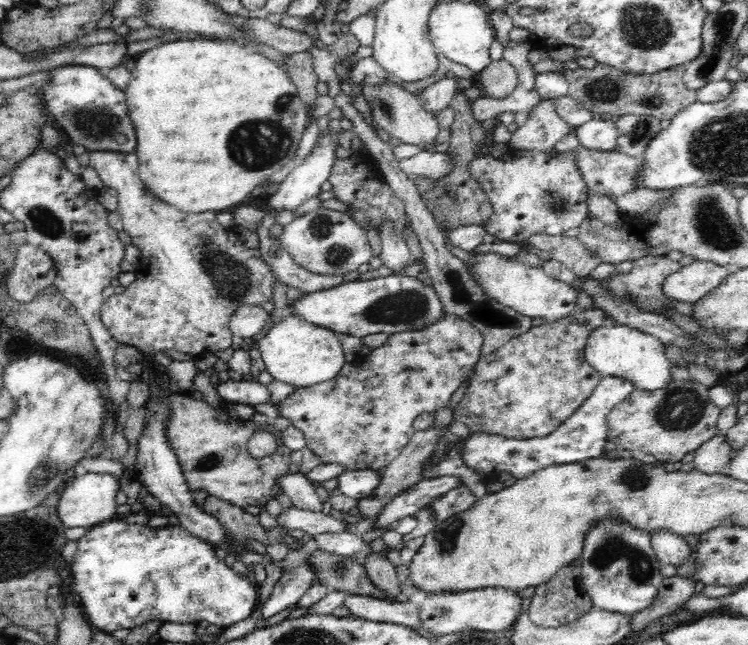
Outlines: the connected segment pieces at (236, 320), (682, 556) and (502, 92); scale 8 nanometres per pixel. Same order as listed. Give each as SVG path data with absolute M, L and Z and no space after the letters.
M242 304L230 317L229 330L238 338L251 338L264 328L268 315L261 306Z
M659 529L650 532L649 535L655 555L662 565L672 564L678 568L682 562L686 562L694 555L692 548L684 541L684 537L673 532Z
M503 58L491 61L482 72L480 72L480 85L482 93L499 102L506 98L517 86L517 70Z

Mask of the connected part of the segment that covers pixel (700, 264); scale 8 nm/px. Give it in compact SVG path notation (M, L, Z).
M694 261L667 276L662 288L668 298L692 303L722 284L732 270L713 262Z

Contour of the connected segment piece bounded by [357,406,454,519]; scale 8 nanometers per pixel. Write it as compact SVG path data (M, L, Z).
M449 406L440 408L434 413L435 420L432 427L428 430L418 430L412 435L410 442L405 444L405 448L400 455L388 466L385 467L380 484L374 489L370 498L360 499L357 501L357 507L362 518L370 518L376 516L395 496L398 492L406 490L408 486L415 485L423 479L422 464L428 456L435 450L438 439L448 432L448 424L453 421L453 414Z

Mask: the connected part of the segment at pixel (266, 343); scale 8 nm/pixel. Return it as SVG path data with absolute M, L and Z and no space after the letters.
M291 314L268 330L265 338L258 343L258 351L264 361L265 370L279 381L294 388L310 387L332 380L345 366L344 352L338 336L320 325L310 324L298 314Z

